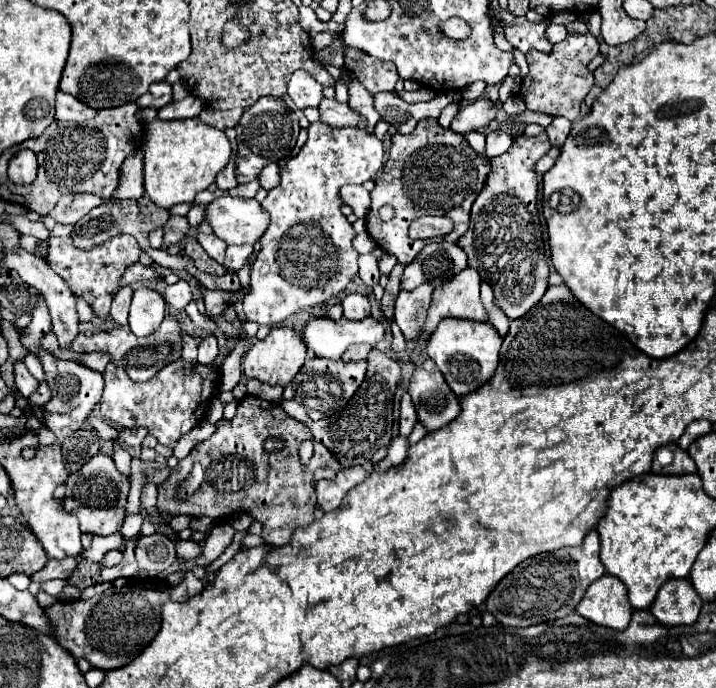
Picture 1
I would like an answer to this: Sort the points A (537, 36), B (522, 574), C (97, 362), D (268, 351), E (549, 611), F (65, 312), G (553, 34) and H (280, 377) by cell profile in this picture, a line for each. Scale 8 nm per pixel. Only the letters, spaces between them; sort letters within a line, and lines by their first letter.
A
B E
C
D H
F
G

